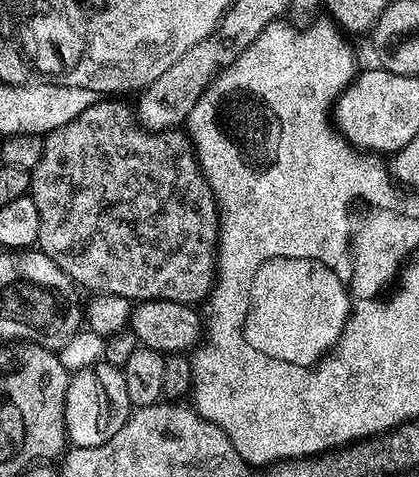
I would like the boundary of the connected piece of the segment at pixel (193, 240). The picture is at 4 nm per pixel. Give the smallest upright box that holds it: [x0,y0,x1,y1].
[29,101,217,305]

